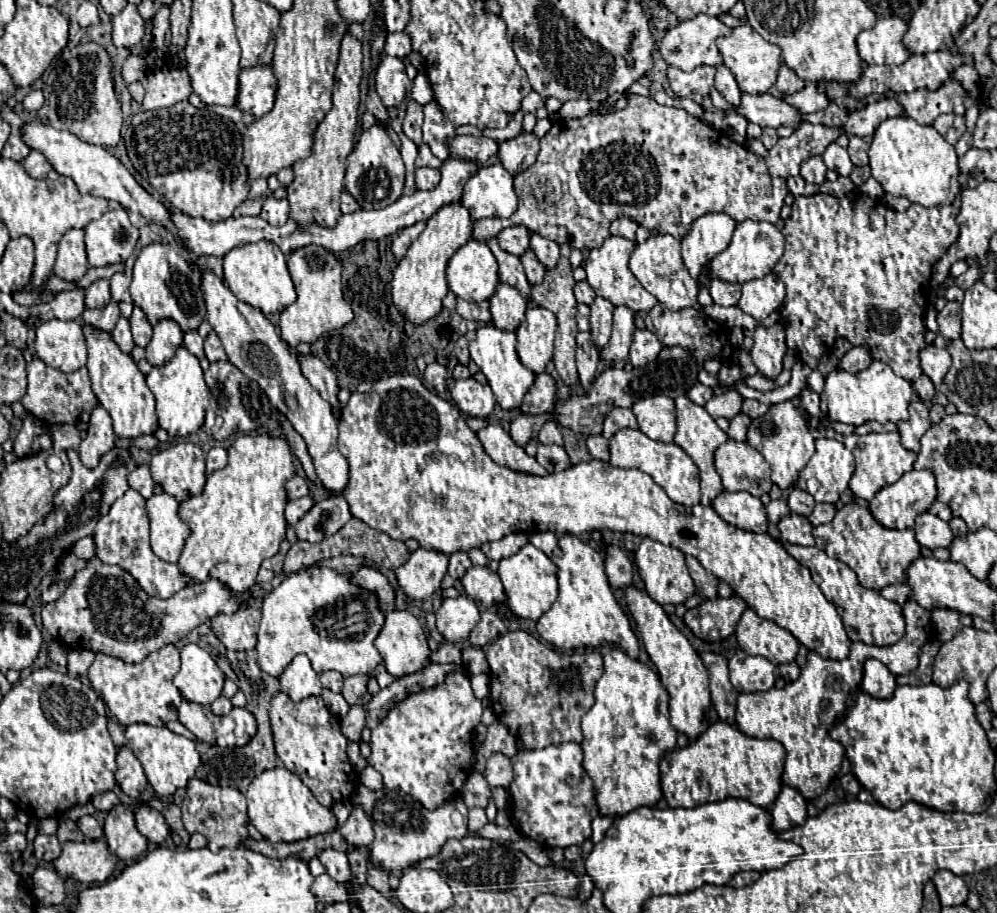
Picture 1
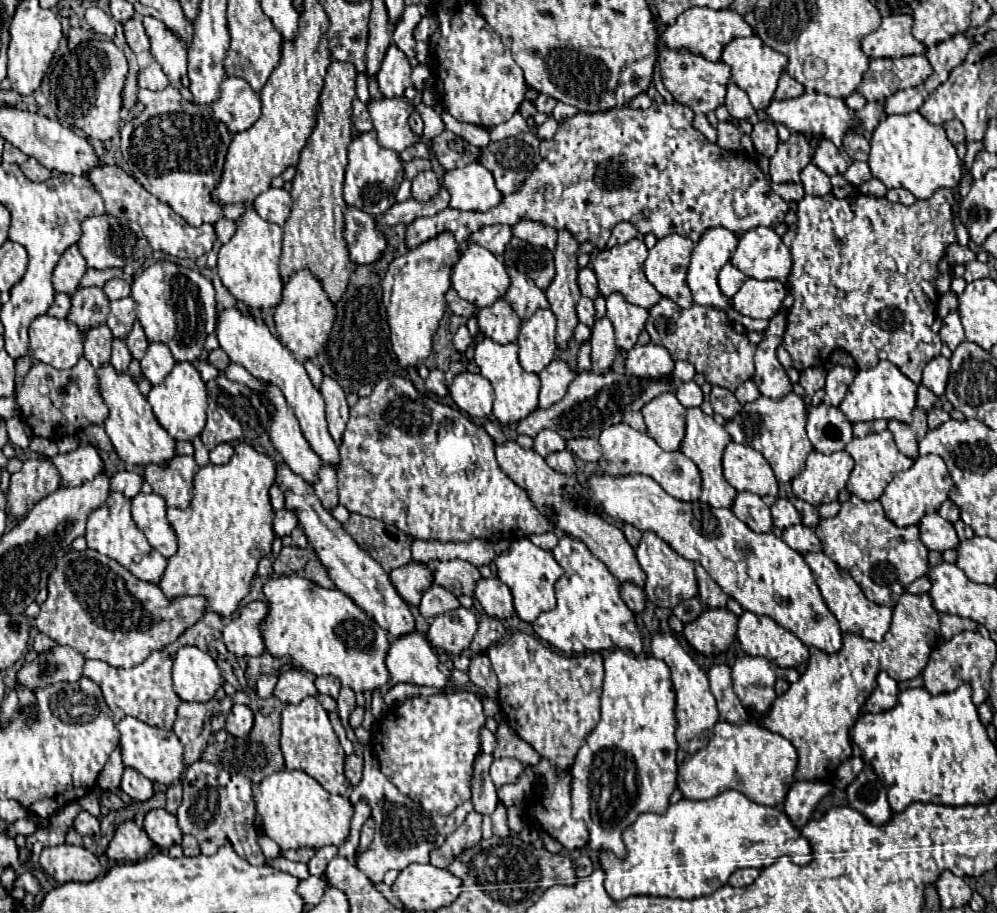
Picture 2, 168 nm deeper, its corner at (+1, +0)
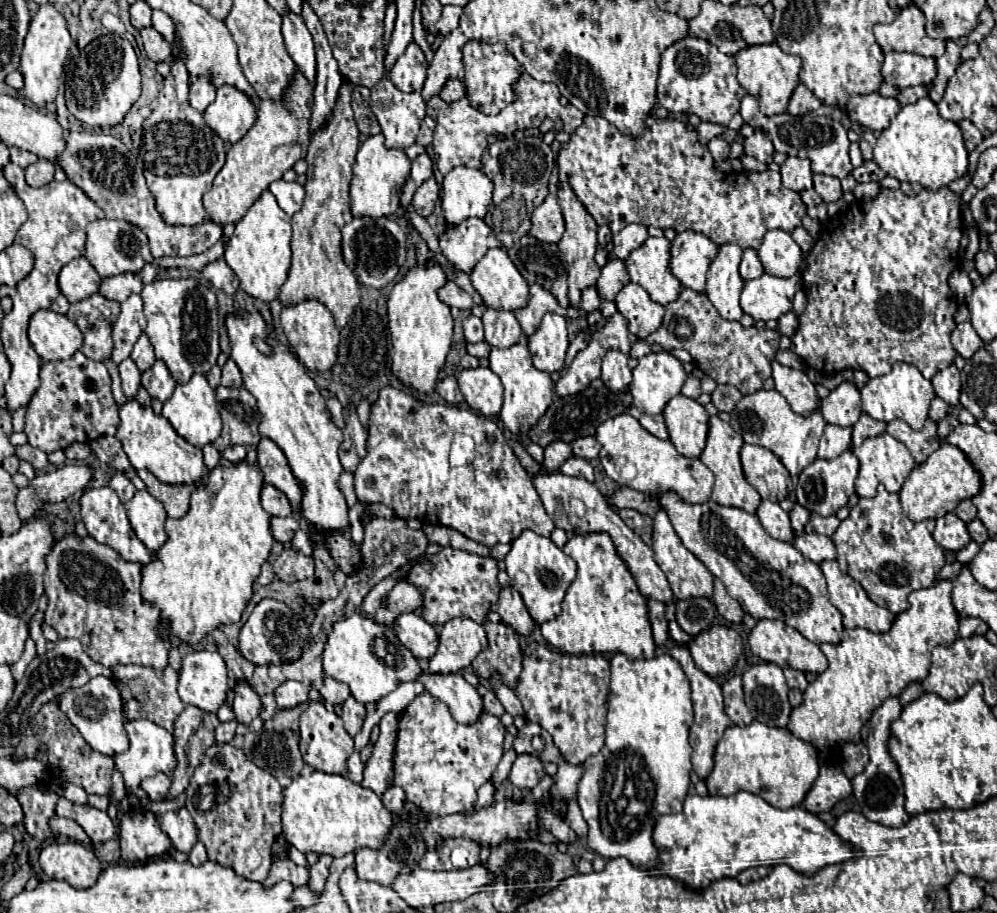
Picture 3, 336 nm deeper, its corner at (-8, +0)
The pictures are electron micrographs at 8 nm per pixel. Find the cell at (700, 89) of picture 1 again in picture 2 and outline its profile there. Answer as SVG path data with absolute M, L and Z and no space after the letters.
M662 48L660 72L662 72L662 82L666 90L674 96L674 100L688 106L694 114L706 114L710 110L716 110L724 102L726 84L730 80L730 66L724 62L710 62L686 50Z

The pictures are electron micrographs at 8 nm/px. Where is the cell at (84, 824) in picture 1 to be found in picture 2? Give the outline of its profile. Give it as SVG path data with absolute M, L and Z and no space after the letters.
M80 812L76 818L74 818L74 828L80 832L80 834L84 834L84 836L94 836L96 832L98 832L98 828L100 828L100 822L92 816L92 814L88 814L88 812Z

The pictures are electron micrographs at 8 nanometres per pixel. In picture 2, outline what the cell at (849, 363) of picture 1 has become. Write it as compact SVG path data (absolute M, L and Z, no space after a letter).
M834 366L832 370L828 370L824 402L830 406L838 406L842 402L842 396L846 394L846 388L850 386L850 380L854 380L856 372L858 372L856 368L848 368L848 366Z

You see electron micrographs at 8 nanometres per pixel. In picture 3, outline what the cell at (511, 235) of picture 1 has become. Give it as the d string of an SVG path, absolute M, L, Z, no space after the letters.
M467 218L439 236L441 254L455 270L465 274L469 274L485 252L495 246L499 246L499 240L495 240L495 232L491 232L481 218Z

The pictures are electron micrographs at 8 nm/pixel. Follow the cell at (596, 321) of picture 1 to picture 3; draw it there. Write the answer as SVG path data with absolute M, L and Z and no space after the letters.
M609 350L603 358L601 380L611 392L627 392L631 384L631 370L627 366L627 356L619 350Z

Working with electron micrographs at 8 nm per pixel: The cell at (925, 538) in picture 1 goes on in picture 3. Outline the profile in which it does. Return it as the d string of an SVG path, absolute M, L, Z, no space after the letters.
M945 514L943 518L937 520L933 538L939 546L943 546L945 550L951 550L951 552L959 552L961 548L965 548L971 542L965 522L961 518L957 518L955 514Z

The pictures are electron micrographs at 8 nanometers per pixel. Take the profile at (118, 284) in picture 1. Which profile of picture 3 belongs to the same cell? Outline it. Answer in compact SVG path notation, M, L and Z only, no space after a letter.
M123 274L123 276L111 276L105 278L101 282L101 290L99 294L105 296L107 300L115 300L115 302L125 302L131 294L141 294L143 282L137 274Z

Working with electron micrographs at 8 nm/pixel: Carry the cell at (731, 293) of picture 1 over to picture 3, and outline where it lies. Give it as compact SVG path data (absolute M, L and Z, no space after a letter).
M747 248L747 250L743 252L743 260L741 260L739 272L741 272L741 278L743 278L743 280L759 278L759 276L765 272L763 266L761 266L761 260L759 260L759 256L757 256L757 250Z

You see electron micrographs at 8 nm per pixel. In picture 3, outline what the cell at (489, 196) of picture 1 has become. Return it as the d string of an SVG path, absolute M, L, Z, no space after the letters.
M467 166L453 168L443 178L443 186L441 186L443 218L447 220L447 224L453 224L453 226L463 222L469 216L483 218L485 212L487 212L487 204L491 204L491 192L493 192L493 184L481 170L473 170L473 168L467 168Z

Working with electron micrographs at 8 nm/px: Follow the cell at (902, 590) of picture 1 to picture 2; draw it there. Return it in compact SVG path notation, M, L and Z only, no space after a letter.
M922 576L922 578L914 580L904 592L908 592L908 594L926 594L928 590L930 590L930 580L926 576Z

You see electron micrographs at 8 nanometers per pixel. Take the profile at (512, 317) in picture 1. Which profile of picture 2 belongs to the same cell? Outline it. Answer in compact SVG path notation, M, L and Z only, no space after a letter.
M498 298L492 306L482 308L476 318L482 334L498 344L516 342L522 326L520 316L512 310L512 306L504 298Z

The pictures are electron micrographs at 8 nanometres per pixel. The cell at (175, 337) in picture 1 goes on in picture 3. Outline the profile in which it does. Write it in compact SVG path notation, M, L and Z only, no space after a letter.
M157 360L149 370L143 372L141 384L151 398L157 398L161 402L169 400L175 390L175 380L171 380L171 374L167 372L167 366L161 360Z

